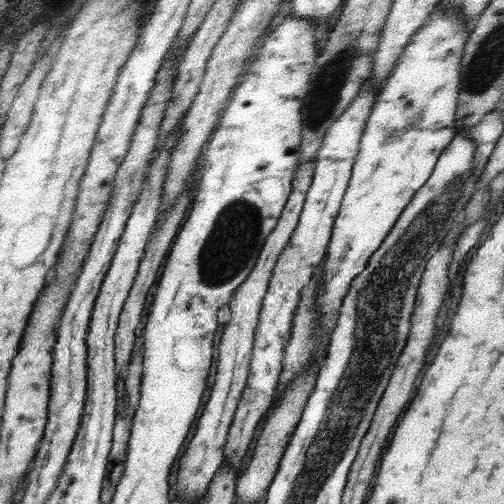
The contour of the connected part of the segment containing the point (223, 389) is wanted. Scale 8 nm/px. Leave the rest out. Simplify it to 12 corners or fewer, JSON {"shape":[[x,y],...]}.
{"shape":[[315,161],[229,302],[214,386],[178,464],[174,491],[200,502],[224,462],[250,374],[261,306],[290,241]]}

